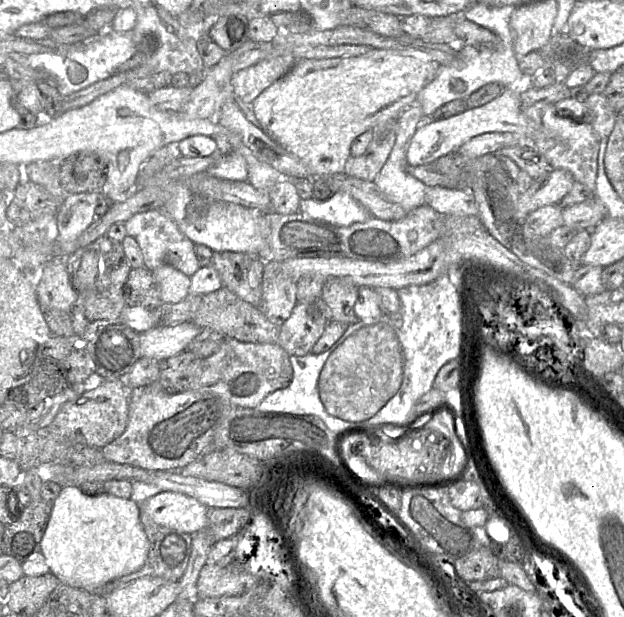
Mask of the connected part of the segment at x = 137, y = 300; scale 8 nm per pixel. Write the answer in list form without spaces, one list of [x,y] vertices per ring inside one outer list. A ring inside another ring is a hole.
[[[145,267],[132,268],[124,285],[126,306],[141,306],[155,310],[162,303],[160,286],[153,271]]]

